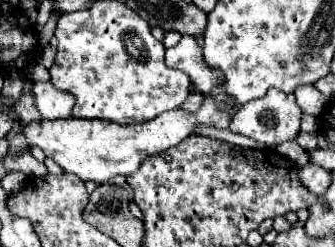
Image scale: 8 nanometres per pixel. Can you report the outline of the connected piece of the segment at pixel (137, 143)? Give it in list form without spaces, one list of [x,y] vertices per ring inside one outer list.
[[[211,93],[203,95],[203,103],[195,113],[181,107],[165,111],[147,123],[119,125],[103,119],[55,119],[55,121],[35,121],[23,129],[27,143],[41,147],[47,157],[51,157],[65,173],[73,173],[83,181],[107,183],[115,175],[131,175],[137,171],[145,155],[155,155],[169,147],[179,145],[197,129],[197,125],[207,125],[213,129],[227,129],[235,111],[235,99],[227,97],[225,109],[221,109]]]

